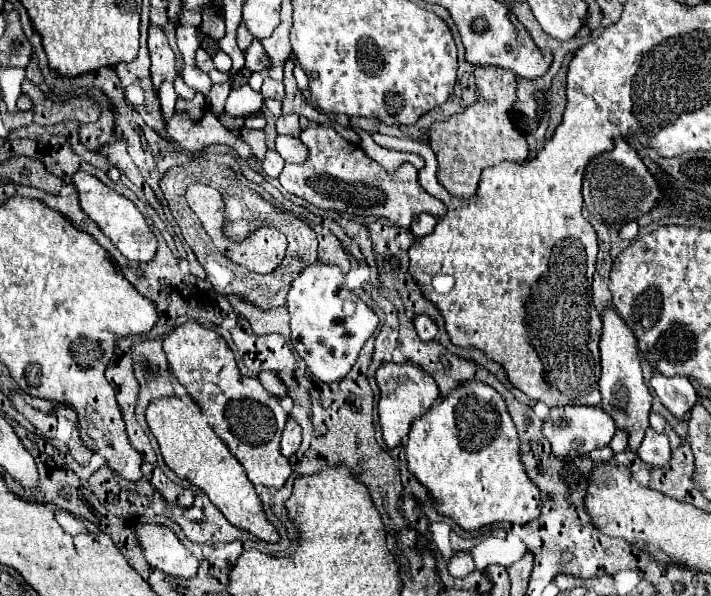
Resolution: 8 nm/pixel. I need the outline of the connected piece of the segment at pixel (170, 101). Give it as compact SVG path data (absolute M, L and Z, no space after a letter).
M165 82L161 88L159 88L159 98L161 98L161 106L163 106L163 112L165 112L165 122L173 116L175 112L175 100L177 100L177 92L173 88L173 84Z

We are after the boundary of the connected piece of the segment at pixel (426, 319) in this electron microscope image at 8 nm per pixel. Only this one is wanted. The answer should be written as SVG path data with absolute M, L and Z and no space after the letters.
M427 314L415 316L415 330L423 342L429 342L437 336L437 324L433 324L433 318Z

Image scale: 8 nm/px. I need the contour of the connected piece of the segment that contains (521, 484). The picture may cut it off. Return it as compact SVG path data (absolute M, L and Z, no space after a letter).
M467 380L465 384L453 388L453 392L439 398L433 408L425 412L425 416L413 420L405 448L409 470L421 484L429 488L431 496L437 500L437 510L451 516L461 528L477 530L493 522L527 524L539 516L539 488L533 486L533 480L529 480L529 474L521 464L521 448L515 424L507 412L505 398L493 386L479 380Z

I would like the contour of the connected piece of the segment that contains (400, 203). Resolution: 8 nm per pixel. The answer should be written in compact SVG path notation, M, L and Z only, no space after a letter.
M309 126L299 138L309 148L309 158L305 164L287 164L279 182L287 192L307 200L309 204L353 216L387 218L399 228L409 228L413 218L423 212L435 218L445 216L445 204L421 188L417 170L411 164L405 164L395 174L387 174L375 160L365 156L359 146L343 140L331 126Z

